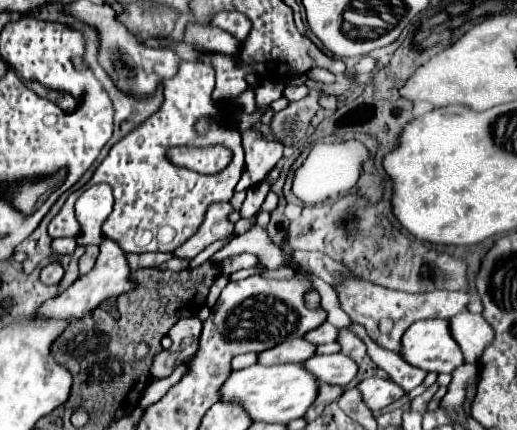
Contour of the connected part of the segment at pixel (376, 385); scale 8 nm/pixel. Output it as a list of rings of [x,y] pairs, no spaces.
[[[372,376],[364,382],[358,384],[362,396],[364,396],[364,402],[366,406],[378,414],[380,410],[384,410],[386,406],[390,406],[392,402],[396,402],[398,398],[402,398],[406,392],[394,384],[392,380],[384,380],[384,378],[378,378],[378,376]]]

